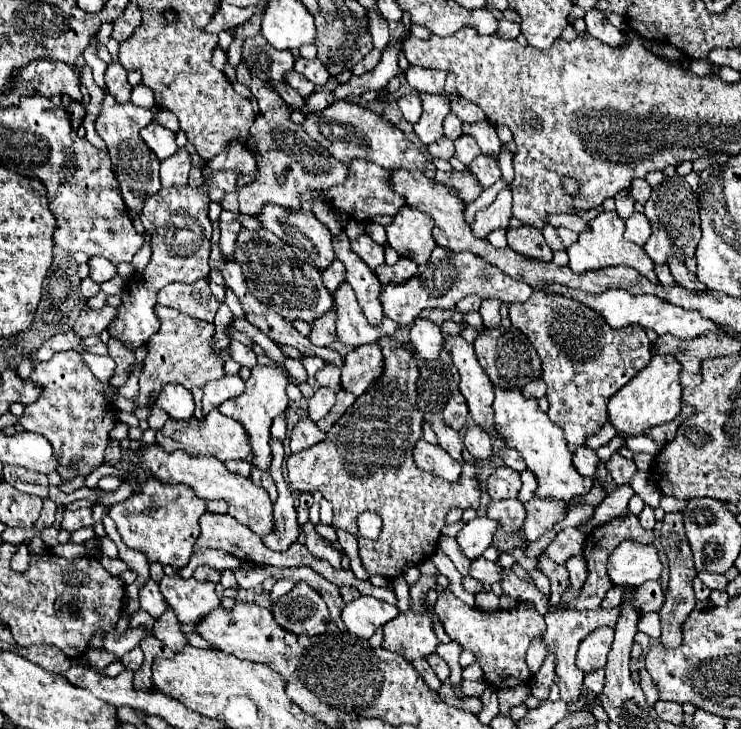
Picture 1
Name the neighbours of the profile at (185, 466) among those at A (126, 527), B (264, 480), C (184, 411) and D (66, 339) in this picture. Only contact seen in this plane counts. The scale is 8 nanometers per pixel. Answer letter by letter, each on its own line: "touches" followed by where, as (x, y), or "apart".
A: touches (180, 483)
B: touches (262, 487)
C: apart
D: apart

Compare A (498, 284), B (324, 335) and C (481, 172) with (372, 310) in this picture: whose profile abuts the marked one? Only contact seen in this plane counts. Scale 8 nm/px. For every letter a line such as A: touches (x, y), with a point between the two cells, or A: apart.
A: touches (381, 302)
B: apart
C: apart

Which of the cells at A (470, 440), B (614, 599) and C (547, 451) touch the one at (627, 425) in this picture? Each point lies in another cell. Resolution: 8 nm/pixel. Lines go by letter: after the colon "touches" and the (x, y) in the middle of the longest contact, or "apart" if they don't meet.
A: apart
B: apart
C: apart

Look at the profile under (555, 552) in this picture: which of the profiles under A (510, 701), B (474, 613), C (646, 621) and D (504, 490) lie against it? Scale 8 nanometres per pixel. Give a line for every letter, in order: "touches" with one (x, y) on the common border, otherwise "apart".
A: apart
B: apart
C: apart
D: apart

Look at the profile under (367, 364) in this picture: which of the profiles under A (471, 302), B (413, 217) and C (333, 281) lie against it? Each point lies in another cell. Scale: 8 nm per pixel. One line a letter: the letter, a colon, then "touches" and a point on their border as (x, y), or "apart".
A: apart
B: apart
C: apart

